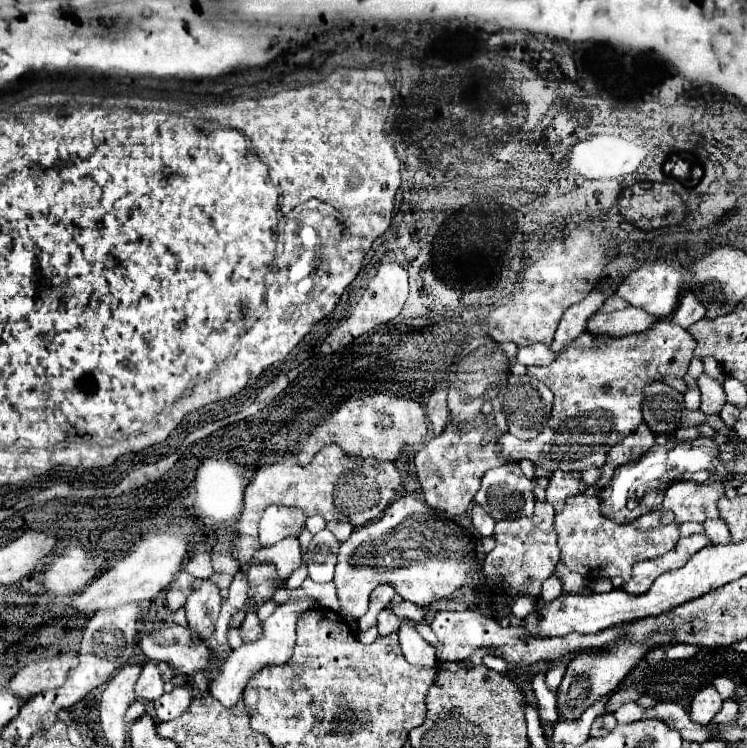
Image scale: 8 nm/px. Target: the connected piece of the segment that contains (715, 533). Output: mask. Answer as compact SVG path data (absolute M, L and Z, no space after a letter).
M720 517L706 521L706 523L704 523L704 529L706 529L704 533L712 539L712 543L714 543L714 545L724 545L724 543L728 543L728 541L730 541L728 525L726 525Z

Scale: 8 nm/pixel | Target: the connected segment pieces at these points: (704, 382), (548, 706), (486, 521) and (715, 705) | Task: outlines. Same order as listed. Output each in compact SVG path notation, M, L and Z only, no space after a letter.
M702 373L698 377L698 387L702 393L702 411L706 415L710 413L718 413L722 409L722 405L726 403L726 393L722 389L722 383L714 377L710 377L708 373Z
M536 673L532 677L532 691L538 699L538 713L540 713L540 727L546 731L558 721L558 709L556 709L556 693L552 693L544 683L544 673Z
M474 505L474 509L472 509L472 523L482 537L492 537L494 535L496 521L480 505Z
M710 685L704 687L702 691L696 693L692 707L690 707L690 719L700 723L700 725L708 725L720 711L722 707L722 697L718 695L718 691Z

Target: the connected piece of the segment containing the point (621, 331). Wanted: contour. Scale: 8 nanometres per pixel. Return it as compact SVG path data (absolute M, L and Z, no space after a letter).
M626 307L622 311L612 311L612 313L594 313L588 321L588 331L594 335L610 335L610 337L622 337L630 333L640 333L650 329L654 323L658 323L658 317L648 315L640 307Z

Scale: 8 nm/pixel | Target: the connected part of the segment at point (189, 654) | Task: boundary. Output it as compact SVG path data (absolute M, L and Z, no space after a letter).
M172 623L166 629L142 633L138 641L142 653L152 661L172 663L184 675L194 675L208 667L210 651L208 647L194 637L190 627L180 627Z

